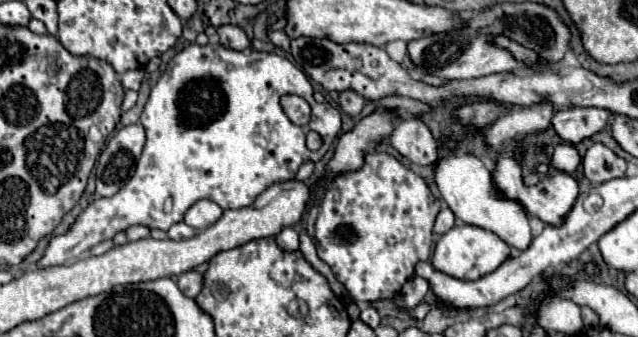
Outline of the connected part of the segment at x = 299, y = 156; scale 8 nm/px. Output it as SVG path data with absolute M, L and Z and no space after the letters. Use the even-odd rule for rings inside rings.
M187 45L179 51L167 65L165 73L151 89L145 109L141 113L141 125L147 133L147 143L143 147L143 155L139 159L135 175L129 183L113 197L95 199L89 207L75 219L67 233L53 237L43 257L37 261L37 267L53 267L65 265L91 247L99 245L105 239L113 239L115 233L125 231L131 225L145 225L149 229L167 231L171 225L183 221L185 211L199 199L211 199L221 209L237 209L249 207L253 199L269 187L269 183L277 183L281 179L295 179L297 169L303 161L319 161L337 139L341 129L341 115L329 103L315 103L313 87L305 73L297 69L287 57L279 57L273 53L259 53L253 49L233 51L217 45ZM281 95L301 95L311 105L311 121L303 127L293 125L289 117L281 111L279 97ZM309 131L317 131L323 139L323 145L317 151L309 151L305 147L305 135Z

